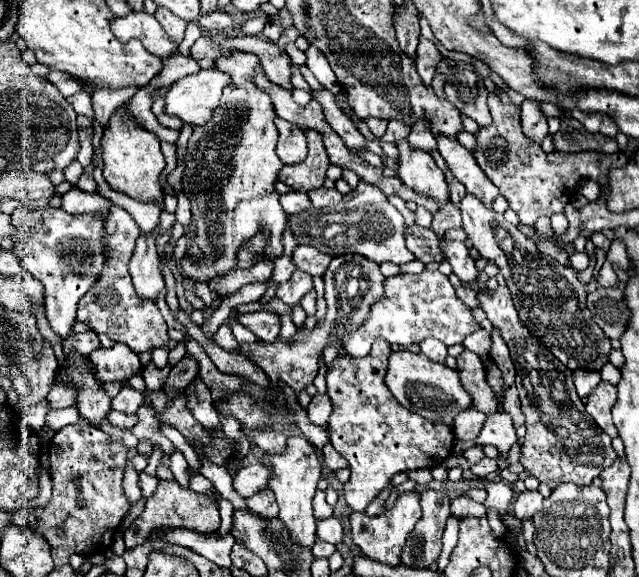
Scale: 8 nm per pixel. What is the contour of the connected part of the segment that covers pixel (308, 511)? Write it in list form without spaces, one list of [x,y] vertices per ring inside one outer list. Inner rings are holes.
[[[290,436],[286,440],[286,448],[282,454],[262,454],[260,464],[272,470],[268,486],[276,494],[276,502],[280,506],[278,516],[290,530],[292,540],[310,548],[314,544],[314,536],[316,536],[316,518],[312,514],[312,498],[316,492],[318,480],[322,478],[322,472],[320,472],[322,466],[320,466],[314,446],[302,436]]]

